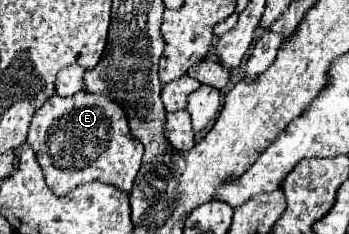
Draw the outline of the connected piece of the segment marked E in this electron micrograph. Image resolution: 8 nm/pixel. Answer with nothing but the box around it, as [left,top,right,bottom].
[27,93,143,195]

